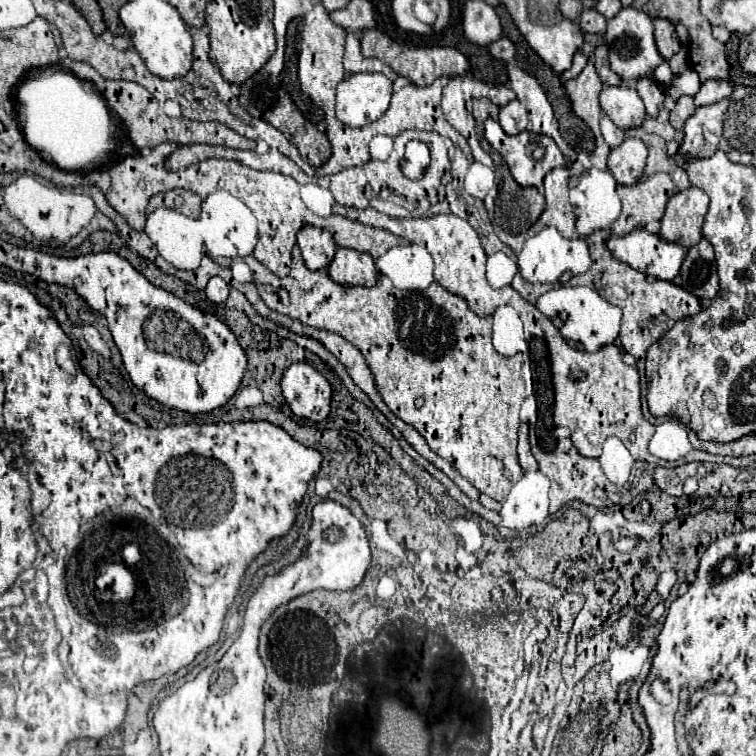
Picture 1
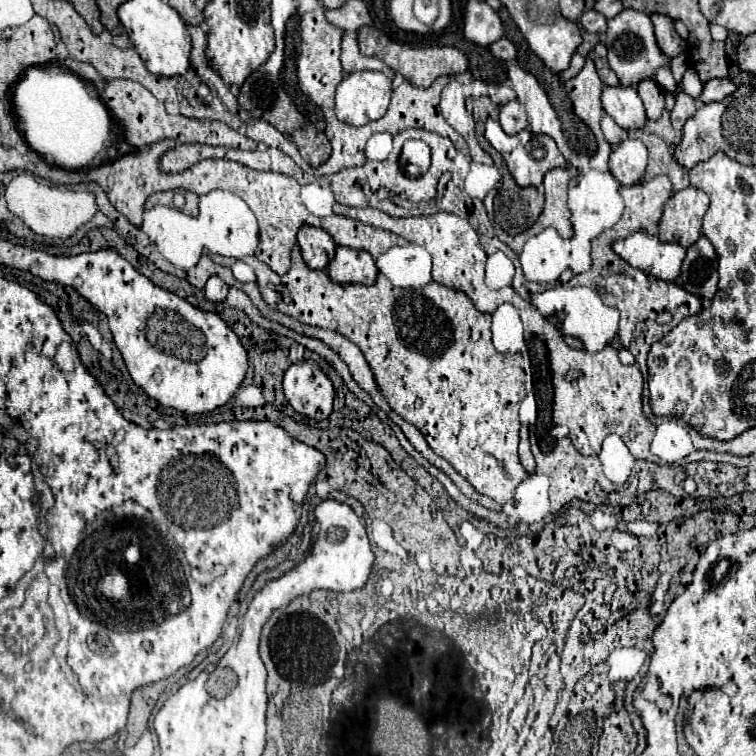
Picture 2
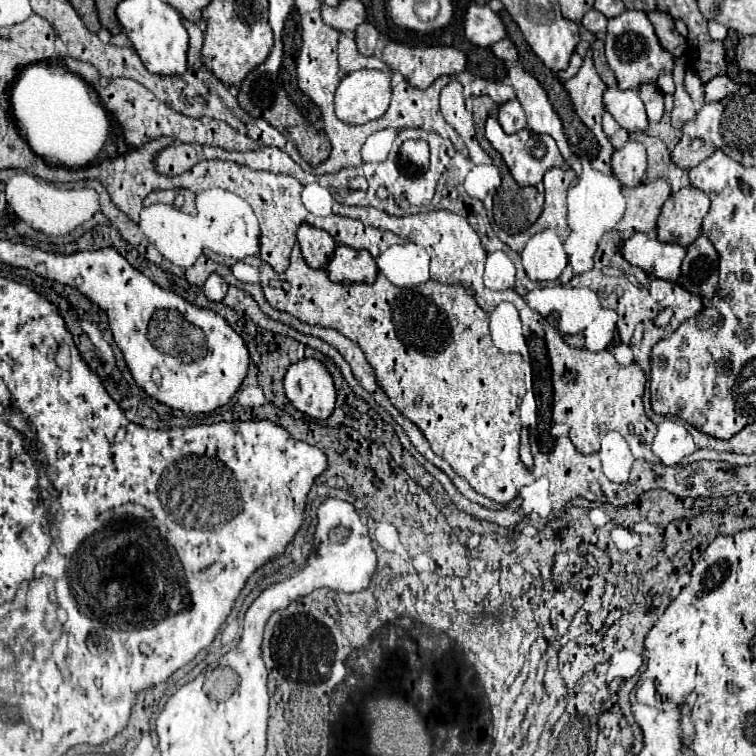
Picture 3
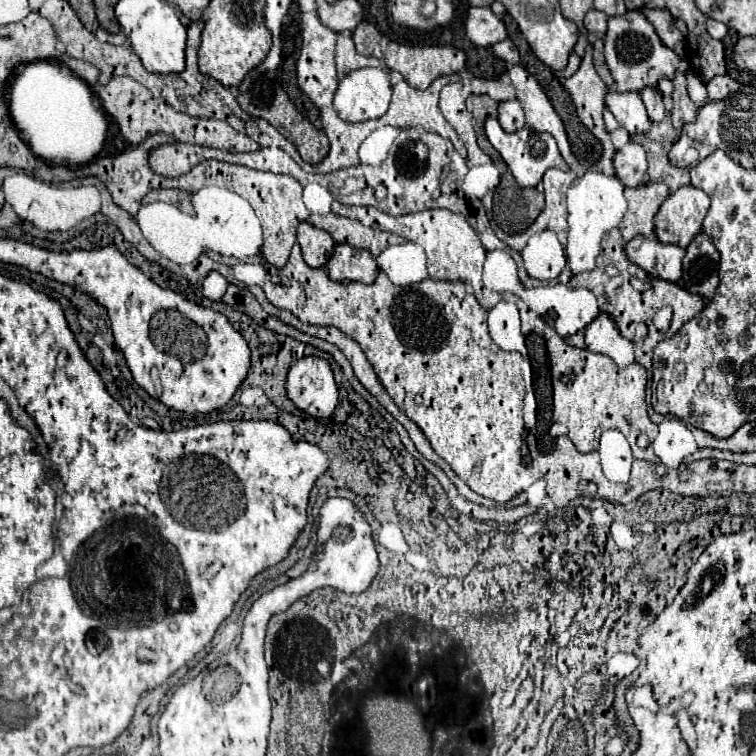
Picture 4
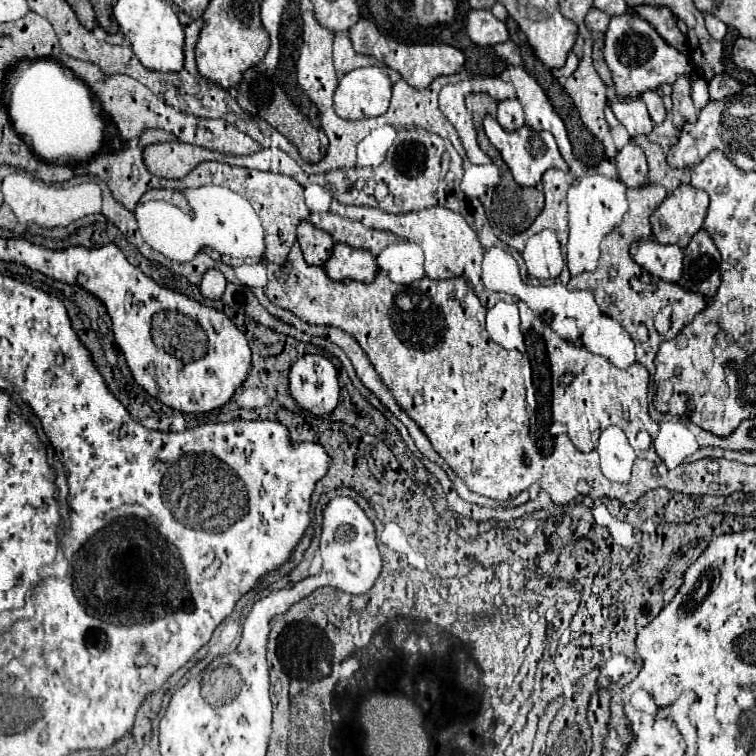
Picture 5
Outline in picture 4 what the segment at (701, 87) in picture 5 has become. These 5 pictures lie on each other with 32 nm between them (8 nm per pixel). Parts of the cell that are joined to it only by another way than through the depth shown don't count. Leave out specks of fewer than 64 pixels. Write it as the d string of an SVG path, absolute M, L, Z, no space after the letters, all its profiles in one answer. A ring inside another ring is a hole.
M692 70L686 74L686 82L688 82L688 94L690 94L692 102L702 106L706 102L706 86L704 86L704 82Z

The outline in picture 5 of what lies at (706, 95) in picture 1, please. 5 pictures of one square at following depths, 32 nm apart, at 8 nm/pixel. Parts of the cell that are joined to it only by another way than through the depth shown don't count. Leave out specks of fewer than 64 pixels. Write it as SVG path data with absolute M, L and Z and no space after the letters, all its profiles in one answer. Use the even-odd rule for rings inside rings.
M720 74L708 82L708 90L710 90L710 100L724 100L726 96L736 94L740 90L740 82L736 82L728 74Z

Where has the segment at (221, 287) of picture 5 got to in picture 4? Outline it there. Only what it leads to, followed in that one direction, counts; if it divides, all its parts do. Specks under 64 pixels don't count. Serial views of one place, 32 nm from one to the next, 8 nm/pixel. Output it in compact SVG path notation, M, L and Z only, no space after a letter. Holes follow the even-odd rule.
M210 272L202 284L202 294L210 300L222 300L226 288L228 288L228 282L224 280L224 276L218 272Z

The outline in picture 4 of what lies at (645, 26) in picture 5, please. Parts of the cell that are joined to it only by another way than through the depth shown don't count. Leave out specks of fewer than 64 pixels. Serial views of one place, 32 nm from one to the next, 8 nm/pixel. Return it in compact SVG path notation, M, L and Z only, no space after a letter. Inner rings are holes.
M632 10L622 16L610 18L604 44L606 44L606 48L604 48L606 64L614 76L616 88L620 92L628 92L628 90L640 92L640 88L644 88L644 86L656 86L658 80L664 76L674 78L676 68L680 68L682 72L690 70L688 62L680 62L680 56L676 56L670 48L666 48L660 42L654 26L648 22L648 18L640 10Z

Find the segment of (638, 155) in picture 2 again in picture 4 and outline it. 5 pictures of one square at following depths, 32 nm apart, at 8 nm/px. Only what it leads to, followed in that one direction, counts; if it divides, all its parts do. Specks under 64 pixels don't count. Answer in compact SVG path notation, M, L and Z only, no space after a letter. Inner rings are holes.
M628 142L614 154L614 170L624 186L640 186L646 180L646 152L642 144Z

